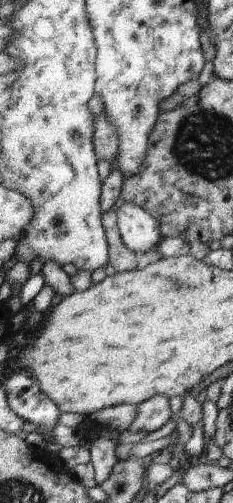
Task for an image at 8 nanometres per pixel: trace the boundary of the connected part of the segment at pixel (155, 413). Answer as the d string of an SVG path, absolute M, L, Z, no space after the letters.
M155 395L144 403L138 404L137 416L129 430L134 433L139 430L146 430L150 433L165 426L169 422L169 418L171 418L169 398Z

